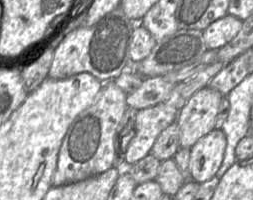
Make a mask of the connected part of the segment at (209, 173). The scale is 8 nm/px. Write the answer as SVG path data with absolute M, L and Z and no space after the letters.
M214 129L190 148L190 179L202 184L212 179L219 170L227 139L221 129Z

